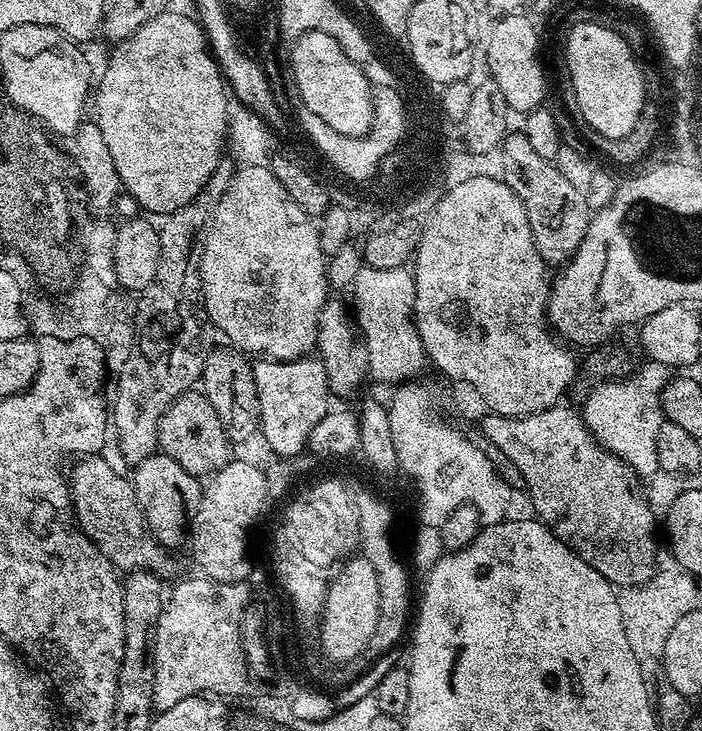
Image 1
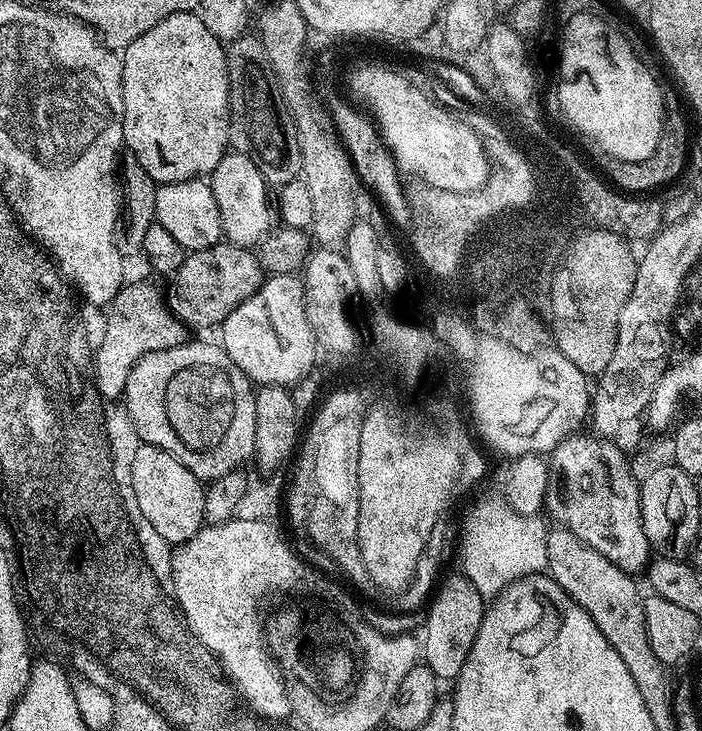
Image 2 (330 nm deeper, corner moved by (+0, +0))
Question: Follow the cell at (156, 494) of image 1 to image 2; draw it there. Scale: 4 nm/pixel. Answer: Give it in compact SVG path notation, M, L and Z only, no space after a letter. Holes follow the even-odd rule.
M146 443L132 456L132 480L130 486L138 498L138 507L162 538L171 546L185 544L198 530L205 527L204 493L205 485L174 454L166 454L158 446Z

